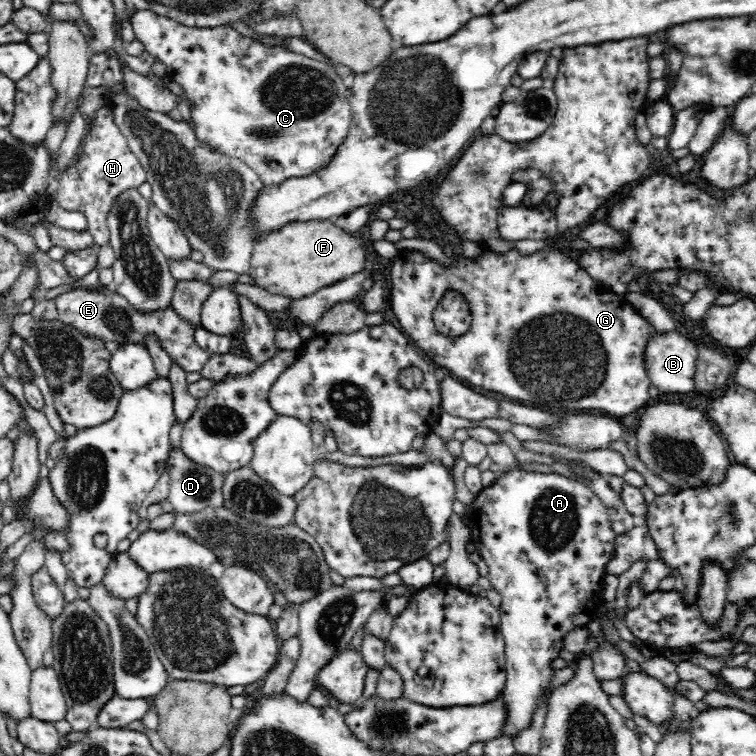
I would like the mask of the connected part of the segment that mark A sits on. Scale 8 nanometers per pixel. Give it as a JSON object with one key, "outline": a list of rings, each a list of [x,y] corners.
{"outline":[[[510,469],[502,471],[490,486],[476,495],[466,523],[471,532],[470,541],[488,565],[488,580],[502,598],[499,631],[506,643],[507,672],[501,695],[507,714],[502,735],[514,740],[520,730],[530,726],[532,714],[540,706],[540,696],[552,684],[555,670],[552,660],[556,660],[560,650],[564,649],[564,636],[598,619],[598,608],[604,602],[602,590],[606,566],[614,556],[617,536],[605,504],[580,480],[562,474]]]}

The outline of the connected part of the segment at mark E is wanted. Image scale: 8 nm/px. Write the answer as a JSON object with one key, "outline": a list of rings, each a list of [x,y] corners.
{"outline":[[[103,287],[102,290],[77,289],[64,292],[54,300],[58,310],[58,320],[91,338],[102,340],[111,354],[114,354],[114,350],[120,348],[122,344],[146,346],[146,336],[154,334],[169,353],[171,360],[180,364],[186,373],[202,372],[202,368],[210,360],[211,355],[196,345],[194,332],[198,330],[198,326],[188,323],[188,320],[180,316],[172,306],[160,308],[156,312],[140,314],[113,287]]]}

